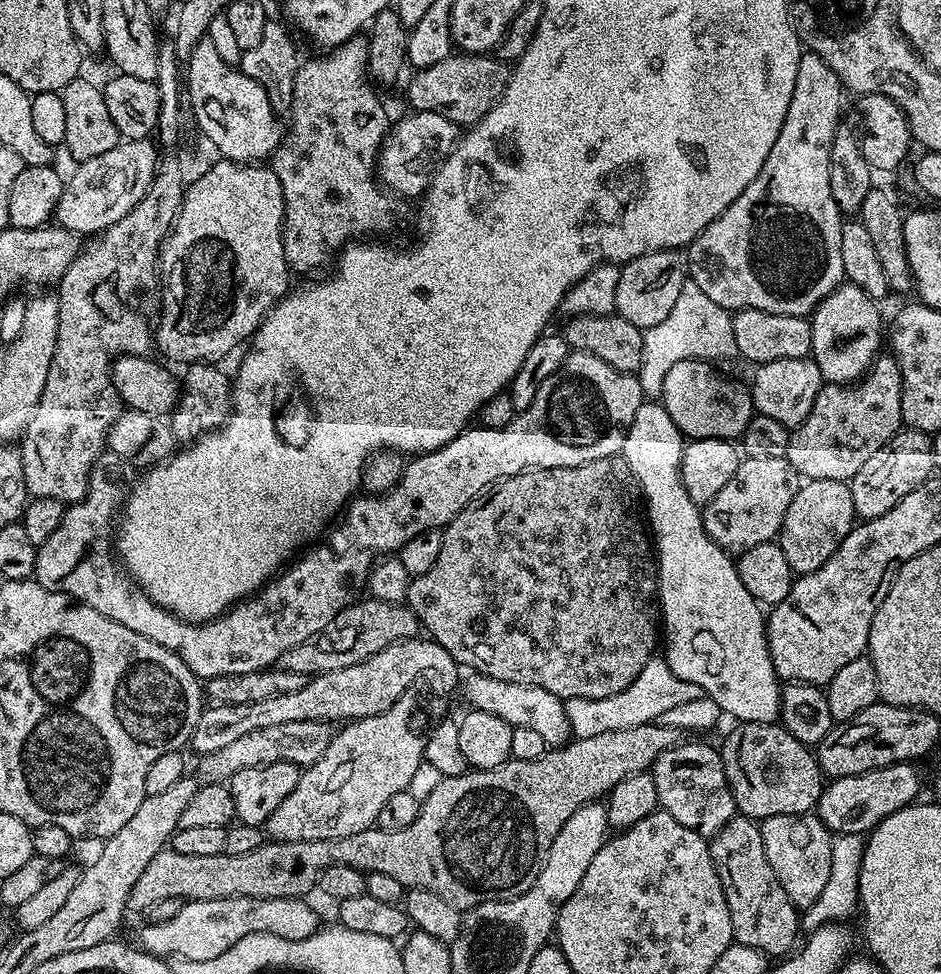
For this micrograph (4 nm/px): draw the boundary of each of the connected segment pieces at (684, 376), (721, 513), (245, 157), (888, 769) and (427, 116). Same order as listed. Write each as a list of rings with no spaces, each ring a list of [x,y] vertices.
[[[707,360],[674,362],[663,377],[662,403],[685,437],[735,441],[743,437],[746,426],[753,418],[752,393],[745,385],[743,388],[732,380],[724,380],[723,374],[712,368],[715,367]]]
[[[748,456],[741,459],[736,476],[708,504],[703,505],[702,515],[708,536],[719,548],[729,554],[739,554],[759,544],[777,539],[786,509],[794,502],[794,494],[800,488],[801,477],[787,458],[758,458]]]
[[[207,38],[195,44],[192,55],[187,57],[186,100],[192,103],[199,135],[210,138],[223,159],[234,160],[237,164],[264,162],[280,145],[281,117],[270,106],[266,90],[239,67],[222,62],[218,50],[214,50],[214,42]]]
[[[912,762],[891,764],[853,776],[837,776],[823,785],[815,815],[828,827],[828,831],[842,836],[867,834],[890,814],[913,803],[920,792],[920,772]]]
[[[409,111],[409,116],[404,116],[400,121],[393,123],[384,135],[384,141],[380,144],[378,157],[378,180],[387,191],[397,197],[416,196],[423,197],[424,189],[432,181],[432,173],[443,164],[445,158],[452,152],[458,139],[458,125],[450,122],[450,118],[443,112],[417,112]]]

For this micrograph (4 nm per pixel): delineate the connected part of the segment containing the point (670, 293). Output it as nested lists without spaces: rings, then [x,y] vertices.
[[[670,248],[647,252],[627,261],[620,269],[615,315],[626,318],[626,322],[634,322],[634,326],[641,330],[658,326],[658,322],[663,322],[669,316],[685,279],[685,257],[679,251]]]

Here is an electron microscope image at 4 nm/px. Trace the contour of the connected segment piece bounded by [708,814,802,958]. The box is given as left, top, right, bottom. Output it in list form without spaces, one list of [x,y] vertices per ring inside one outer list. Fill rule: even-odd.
[[[741,814],[733,816],[721,832],[711,837],[708,853],[716,864],[722,894],[726,894],[732,912],[730,922],[735,943],[750,946],[769,958],[791,953],[797,947],[796,931],[801,931],[802,920],[766,858],[759,823]]]

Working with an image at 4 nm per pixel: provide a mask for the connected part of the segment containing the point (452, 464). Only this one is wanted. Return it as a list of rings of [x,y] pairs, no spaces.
[[[569,351],[564,365],[541,382],[534,394],[534,402],[525,412],[516,415],[510,426],[502,426],[502,430],[469,426],[458,434],[458,438],[436,452],[413,455],[405,463],[404,477],[390,491],[383,494],[360,494],[347,505],[339,521],[340,528],[333,527],[327,533],[328,544],[320,542],[309,547],[295,563],[285,567],[259,592],[233,604],[224,615],[204,623],[181,620],[173,612],[158,606],[131,579],[122,575],[114,555],[114,521],[122,508],[122,492],[120,496],[120,484],[112,473],[113,457],[105,454],[92,465],[88,495],[65,507],[58,528],[37,547],[34,578],[46,586],[46,590],[64,592],[73,600],[98,610],[98,614],[106,614],[106,618],[126,626],[126,630],[134,630],[150,638],[150,642],[166,646],[166,650],[178,654],[178,658],[182,658],[182,662],[186,662],[186,666],[201,681],[207,682],[219,676],[254,674],[279,665],[286,650],[298,646],[298,642],[313,639],[327,624],[335,621],[350,600],[348,576],[367,577],[377,558],[399,553],[400,548],[418,534],[435,528],[443,529],[471,500],[487,492],[496,481],[526,472],[529,468],[582,466],[598,458],[617,455],[624,447],[624,439],[629,426],[634,422],[634,414],[638,414],[645,400],[640,381],[633,373],[614,370],[614,366],[606,366],[602,358],[594,358],[594,354]]]

